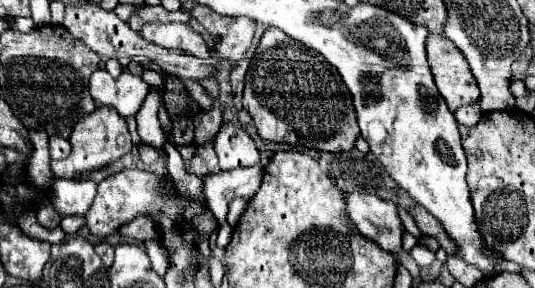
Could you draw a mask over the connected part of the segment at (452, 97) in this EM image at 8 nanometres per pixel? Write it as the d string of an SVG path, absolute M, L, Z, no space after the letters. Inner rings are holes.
M430 34L426 40L426 52L434 82L452 112L464 104L478 102L480 90L476 78L462 52L446 36Z

